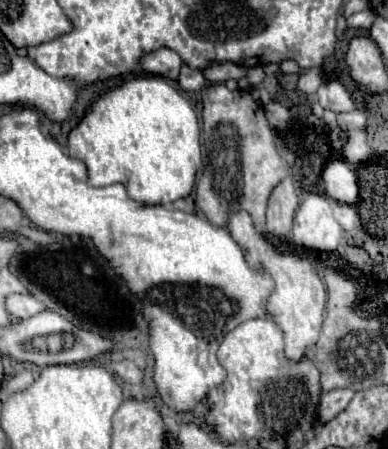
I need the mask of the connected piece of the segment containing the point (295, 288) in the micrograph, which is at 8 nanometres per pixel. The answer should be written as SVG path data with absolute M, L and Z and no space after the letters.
M244 208L228 212L228 228L230 228L230 234L234 234L234 240L240 246L246 246L250 262L262 262L266 266L266 270L272 274L276 288L274 288L274 294L268 298L266 308L270 310L270 314L274 316L274 320L278 322L278 326L284 332L286 356L290 360L302 358L306 354L306 350L312 344L316 344L318 332L322 326L322 318L324 318L322 314L324 314L324 306L326 306L326 290L324 290L322 280L318 278L318 274L308 258L302 258L300 254L278 252L274 248L274 244L266 238L266 234L256 228L256 224L252 222L252 216Z

